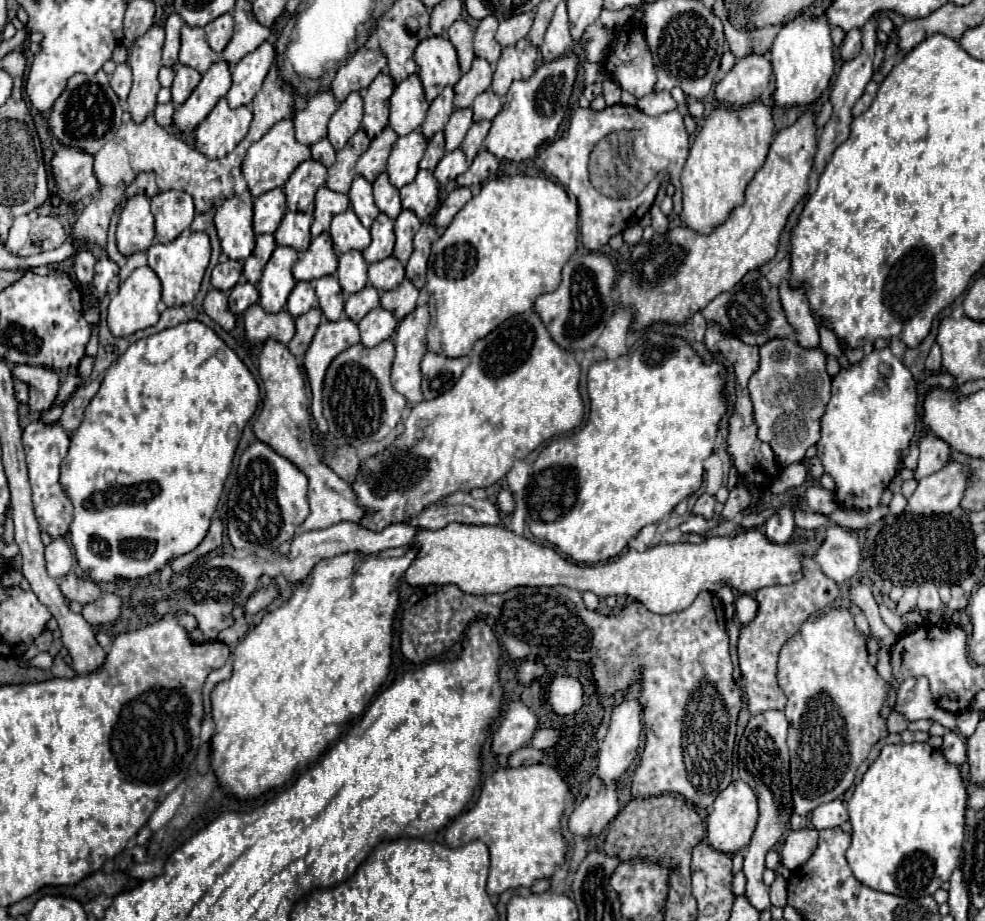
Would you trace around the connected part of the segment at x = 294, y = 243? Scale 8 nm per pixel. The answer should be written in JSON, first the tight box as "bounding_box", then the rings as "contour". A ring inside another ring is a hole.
{"bounding_box":[275,212,313,252],"contour":[[[287,212],[275,232],[279,246],[291,246],[297,252],[305,252],[311,242],[311,222],[313,216],[307,212]]]}

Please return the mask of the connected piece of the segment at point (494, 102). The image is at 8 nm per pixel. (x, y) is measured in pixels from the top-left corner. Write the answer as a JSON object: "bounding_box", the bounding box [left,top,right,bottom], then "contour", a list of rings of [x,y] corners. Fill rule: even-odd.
{"bounding_box":[473,90,501,120],"contour":[[[485,90],[473,102],[473,120],[493,120],[501,112],[501,98],[493,90]]]}

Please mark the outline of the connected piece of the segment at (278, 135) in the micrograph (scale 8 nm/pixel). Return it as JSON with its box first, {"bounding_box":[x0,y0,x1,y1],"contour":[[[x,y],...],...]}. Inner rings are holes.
{"bounding_box":[241,120,311,198],"contour":[[[279,120],[277,124],[273,124],[273,128],[261,140],[251,144],[241,168],[243,168],[243,174],[245,174],[245,180],[247,180],[251,194],[257,198],[257,196],[261,196],[273,188],[281,188],[289,180],[291,172],[303,160],[309,160],[309,158],[311,158],[309,146],[299,144],[293,136],[293,122],[291,120]]]}

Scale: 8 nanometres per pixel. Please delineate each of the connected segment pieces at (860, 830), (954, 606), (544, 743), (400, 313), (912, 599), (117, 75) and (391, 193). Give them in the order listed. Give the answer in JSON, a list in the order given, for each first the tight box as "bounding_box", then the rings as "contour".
[{"bounding_box":[847,744,967,898],"contour":[[[887,744],[883,746],[879,758],[869,766],[869,770],[865,772],[863,780],[855,786],[853,796],[847,802],[847,810],[851,816],[851,824],[853,824],[853,842],[847,850],[847,862],[853,870],[853,876],[879,892],[887,892],[887,894],[895,894],[895,896],[903,896],[903,898],[917,898],[917,896],[929,896],[935,894],[943,882],[947,882],[953,874],[953,870],[959,864],[961,858],[961,848],[963,848],[963,840],[965,840],[965,810],[967,810],[967,790],[963,788],[963,778],[959,774],[957,766],[949,766],[949,762],[945,762],[943,754],[937,748],[931,748],[929,744]]]},{"bounding_box":[947,585,968,610],"contour":[[[952,585],[951,587],[951,599],[949,600],[947,606],[951,610],[961,610],[965,608],[968,604],[968,600],[964,597],[963,590],[960,585]]]},{"bounding_box":[529,728,559,750],"contour":[[[541,728],[533,734],[529,746],[535,748],[535,750],[545,750],[545,748],[551,748],[555,746],[555,742],[559,740],[559,732],[557,730],[551,730],[551,728]]]},{"bounding_box":[381,278,419,320],"contour":[[[405,278],[397,288],[381,292],[381,306],[389,312],[393,312],[399,320],[405,318],[415,310],[415,302],[419,296],[419,290]]]},{"bounding_box":[895,585,917,615],"contour":[[[909,585],[905,587],[904,595],[901,600],[897,603],[897,608],[895,608],[895,612],[898,615],[904,615],[910,611],[912,611],[916,607],[917,603],[917,594],[916,591]]]},{"bounding_box":[109,64,131,102],"contour":[[[119,64],[115,68],[115,72],[109,76],[109,80],[111,80],[113,92],[119,96],[121,102],[125,102],[127,96],[129,96],[129,90],[131,90],[131,70],[129,70],[129,66]]]},{"bounding_box":[373,172,401,220],"contour":[[[383,172],[375,182],[373,182],[373,196],[375,196],[375,204],[377,208],[387,214],[391,220],[397,218],[397,214],[401,212],[401,198],[399,198],[399,190],[389,182],[387,172]]]}]

